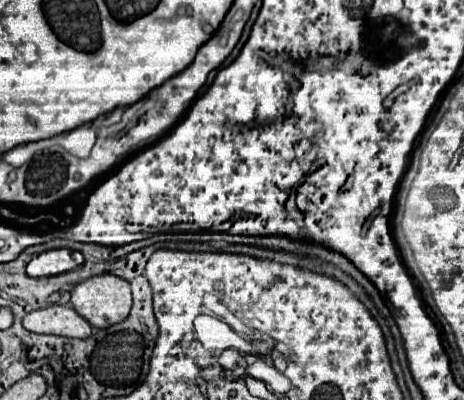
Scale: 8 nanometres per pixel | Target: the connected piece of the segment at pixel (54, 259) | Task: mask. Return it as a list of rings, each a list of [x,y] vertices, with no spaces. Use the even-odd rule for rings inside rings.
[[[49,249],[39,255],[33,255],[27,263],[27,275],[29,277],[49,277],[59,275],[69,269],[75,269],[83,263],[83,255],[79,251],[71,249]]]

